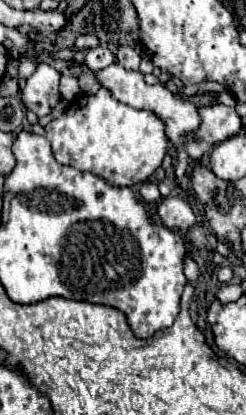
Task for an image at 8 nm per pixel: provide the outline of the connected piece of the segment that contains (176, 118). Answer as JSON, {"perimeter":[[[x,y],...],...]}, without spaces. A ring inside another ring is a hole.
{"perimeter":[[[113,63],[101,71],[95,71],[99,83],[103,87],[107,87],[115,99],[119,99],[121,103],[127,103],[135,109],[149,109],[153,111],[167,127],[167,137],[169,141],[173,143],[175,147],[175,153],[177,153],[177,161],[175,165],[176,177],[183,177],[187,172],[187,161],[189,161],[189,155],[185,151],[185,137],[193,131],[197,131],[197,127],[201,125],[201,117],[199,117],[199,111],[197,111],[197,105],[191,103],[189,99],[185,97],[177,97],[173,95],[167,87],[163,85],[147,85],[143,75],[141,73],[135,73],[135,71],[125,71],[119,63]]]}

